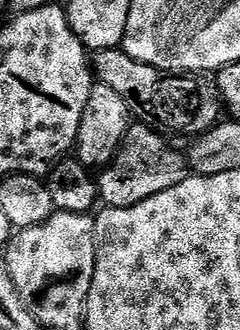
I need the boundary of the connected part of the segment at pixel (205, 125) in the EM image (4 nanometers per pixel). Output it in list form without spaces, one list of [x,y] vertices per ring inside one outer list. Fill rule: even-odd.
[[[120,47],[95,52],[90,66],[95,78],[105,83],[122,101],[128,103],[129,112],[136,111],[141,120],[168,131],[181,131],[187,137],[203,135],[222,119],[220,90],[208,77],[193,77],[188,73],[159,71],[154,65],[134,61]],[[221,111],[221,115],[220,115]],[[168,130],[168,131],[167,131]]]

